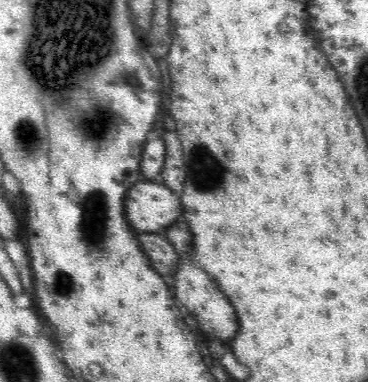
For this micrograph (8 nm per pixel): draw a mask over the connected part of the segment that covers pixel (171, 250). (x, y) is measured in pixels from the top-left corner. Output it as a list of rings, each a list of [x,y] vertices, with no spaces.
[[[143,233],[139,237],[143,251],[147,253],[147,257],[151,259],[151,265],[159,271],[159,273],[173,273],[175,265],[179,261],[179,255],[175,253],[175,247],[163,239],[158,234]]]

